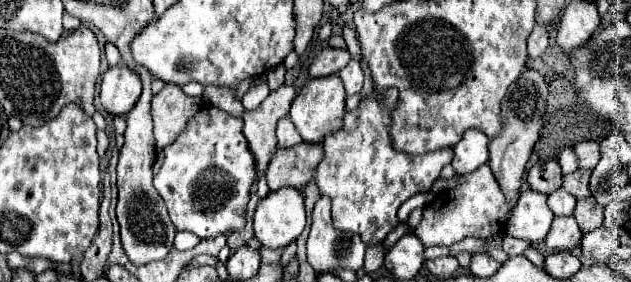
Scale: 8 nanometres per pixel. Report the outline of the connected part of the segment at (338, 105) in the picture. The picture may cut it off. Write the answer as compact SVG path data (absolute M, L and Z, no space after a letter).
M338 76L314 78L314 80L308 80L300 88L300 92L298 92L298 96L296 96L296 100L294 100L292 108L290 108L290 120L294 122L296 130L304 138L304 142L312 142L312 144L322 142L324 136L334 134L334 132L338 132L342 128L344 114L346 114L344 100L346 100L346 92L344 92L342 80Z

